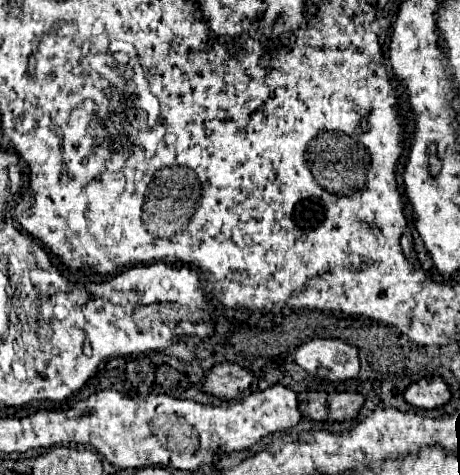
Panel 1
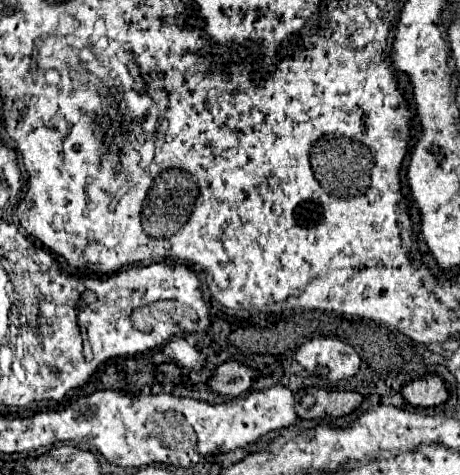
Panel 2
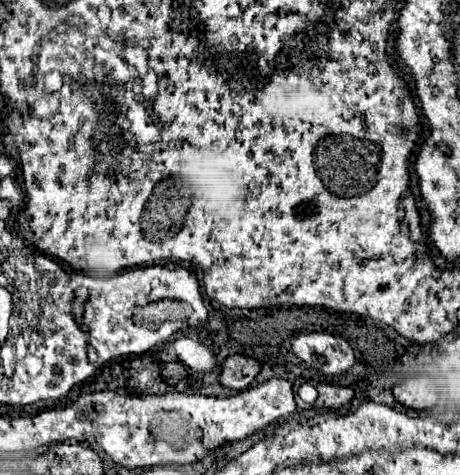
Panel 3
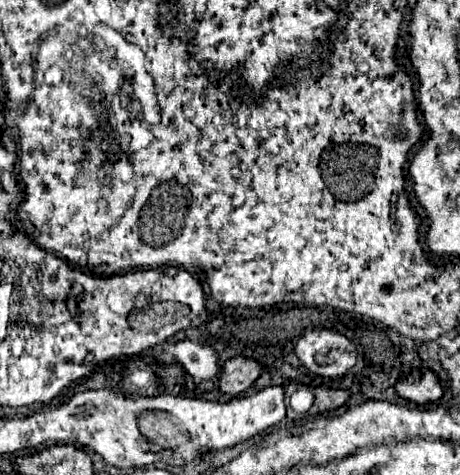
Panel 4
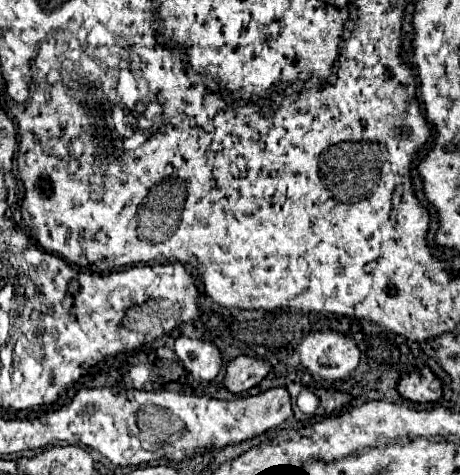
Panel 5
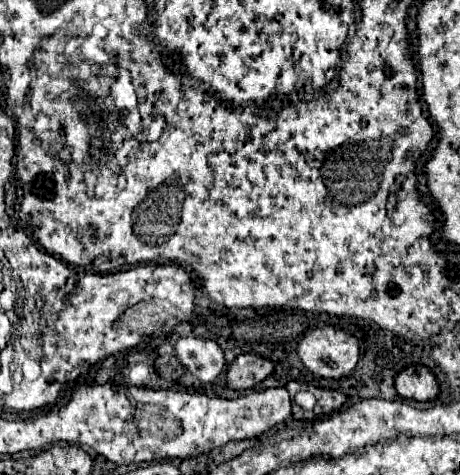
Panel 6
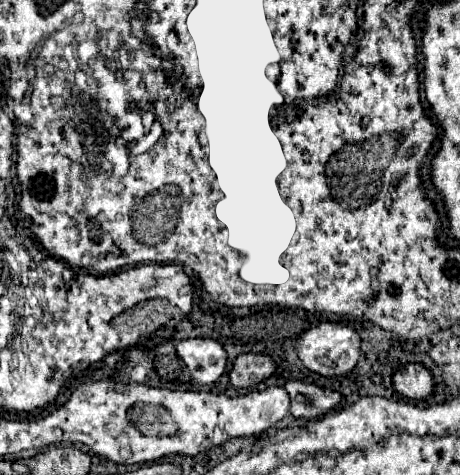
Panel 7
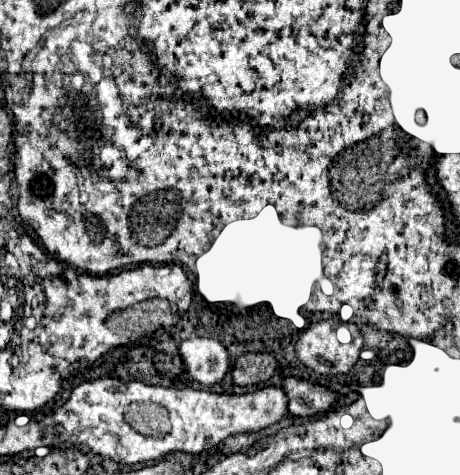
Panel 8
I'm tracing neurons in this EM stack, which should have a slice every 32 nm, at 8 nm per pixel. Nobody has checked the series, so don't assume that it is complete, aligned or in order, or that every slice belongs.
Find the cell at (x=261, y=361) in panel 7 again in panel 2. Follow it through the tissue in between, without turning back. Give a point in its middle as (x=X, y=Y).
(x=231, y=379)

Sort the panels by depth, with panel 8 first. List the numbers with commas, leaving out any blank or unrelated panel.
8, 7, 6, 5, 4, 3, 2, 1

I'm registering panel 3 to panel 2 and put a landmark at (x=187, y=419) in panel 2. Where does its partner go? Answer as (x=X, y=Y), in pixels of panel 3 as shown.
(x=194, y=417)

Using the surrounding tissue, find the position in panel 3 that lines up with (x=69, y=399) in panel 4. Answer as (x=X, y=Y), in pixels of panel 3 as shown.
(x=76, y=398)

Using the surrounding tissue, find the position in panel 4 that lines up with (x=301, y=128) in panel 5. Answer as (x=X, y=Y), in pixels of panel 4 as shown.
(x=303, y=130)

